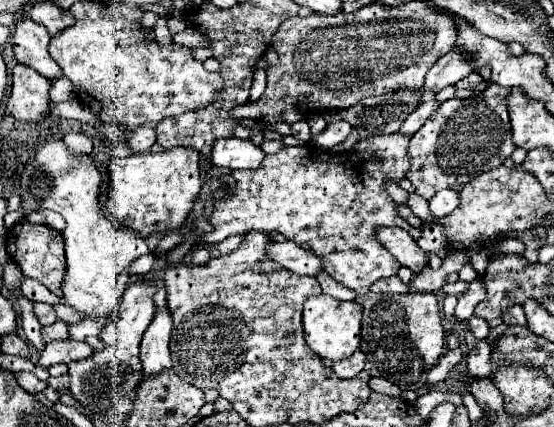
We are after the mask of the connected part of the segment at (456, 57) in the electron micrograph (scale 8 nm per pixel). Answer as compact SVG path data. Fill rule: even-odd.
M452 48L448 54L444 54L426 74L426 82L422 88L418 88L418 98L422 100L422 92L426 88L434 88L434 92L440 92L446 86L454 86L458 80L466 78L472 72L470 64L466 64L466 56L458 52L458 48Z

